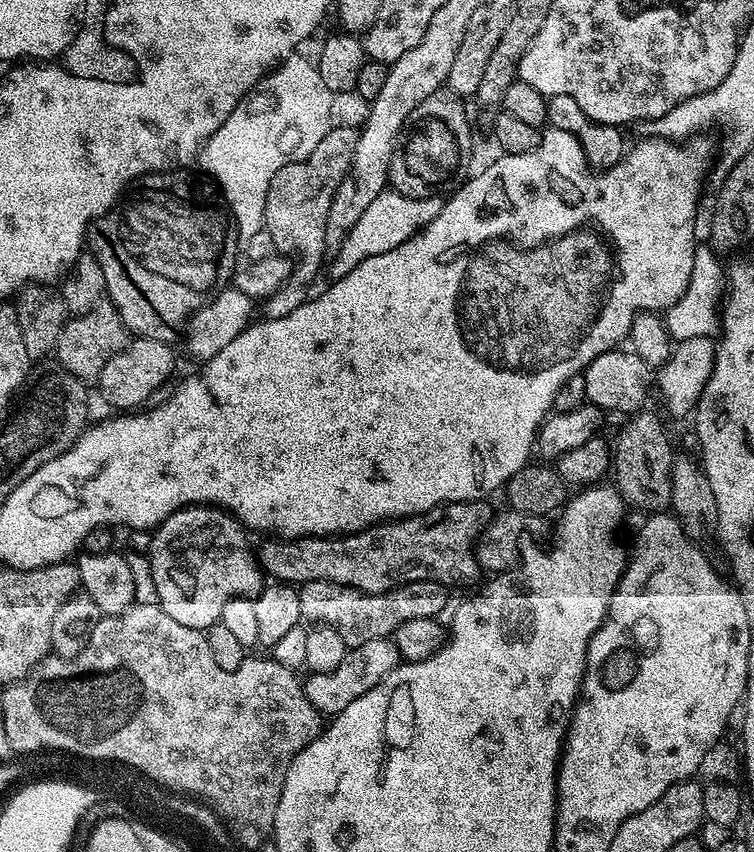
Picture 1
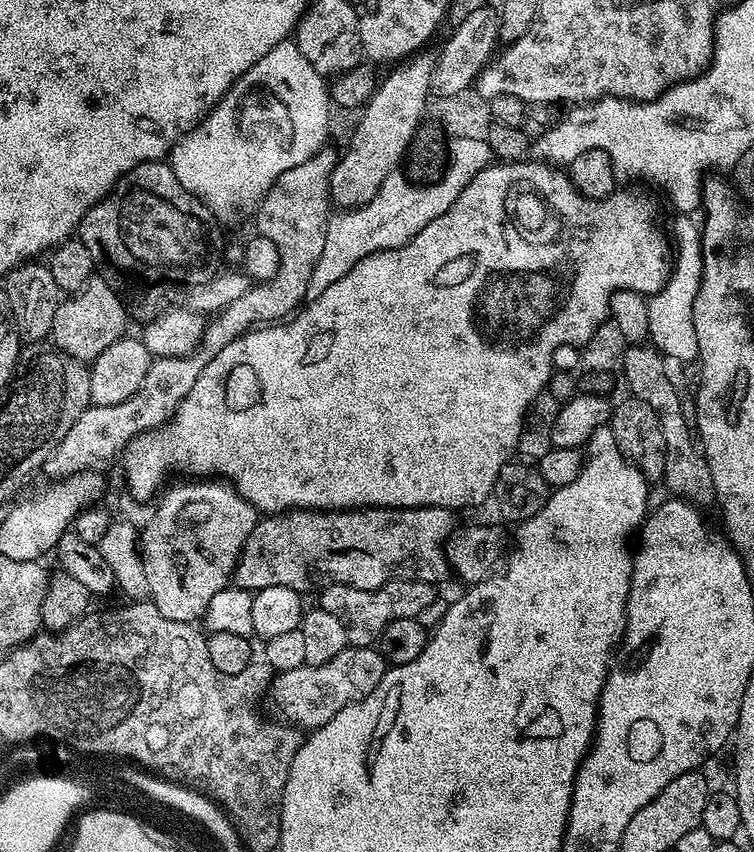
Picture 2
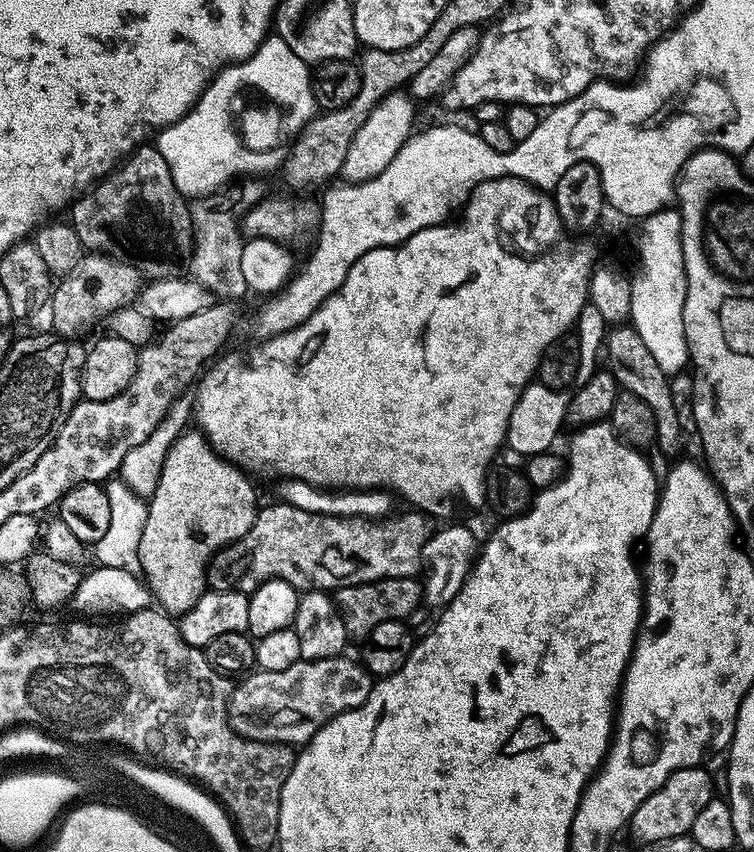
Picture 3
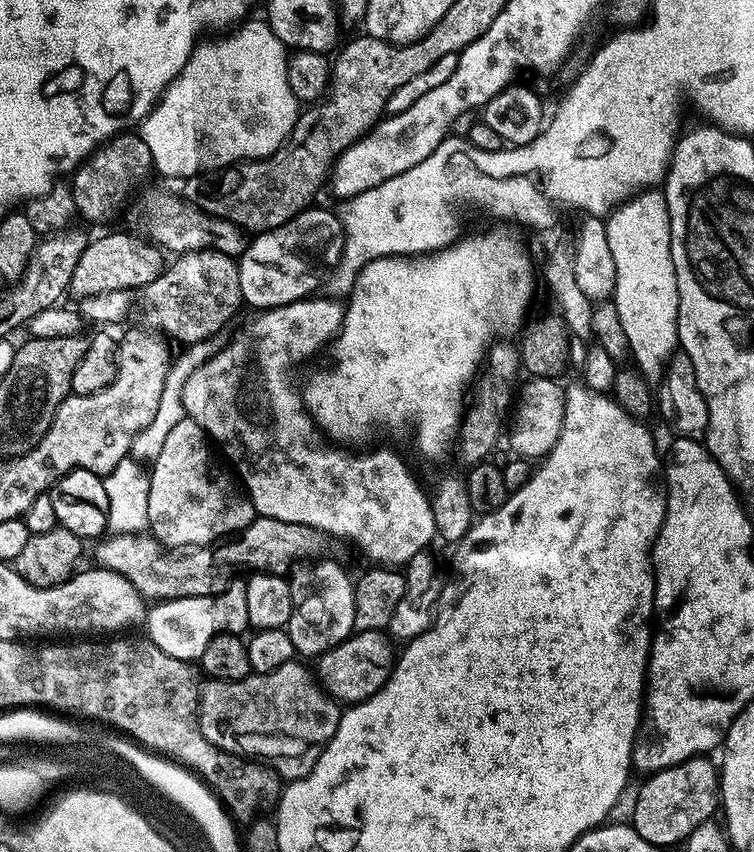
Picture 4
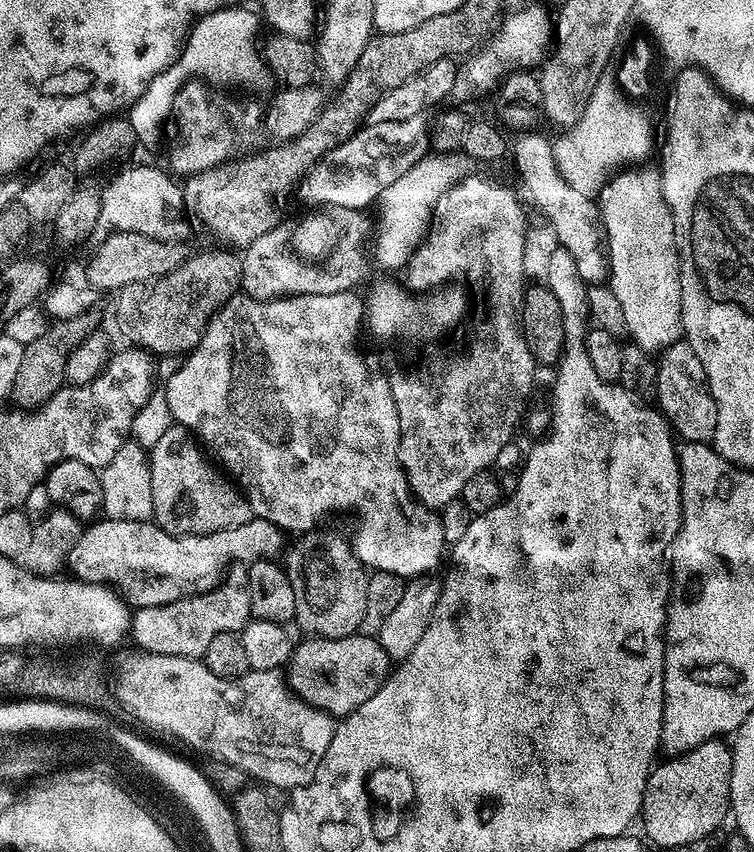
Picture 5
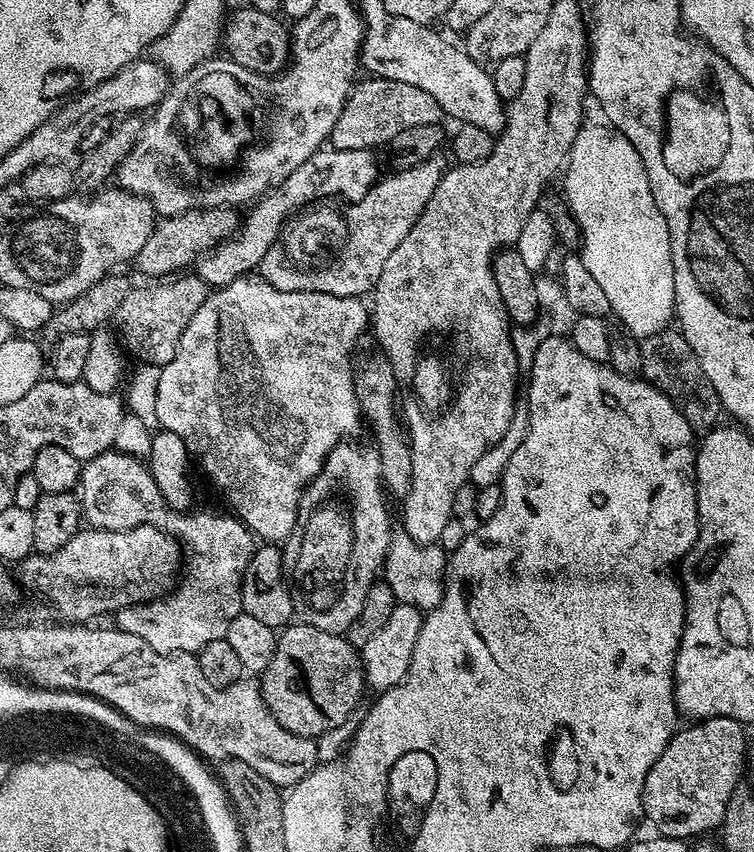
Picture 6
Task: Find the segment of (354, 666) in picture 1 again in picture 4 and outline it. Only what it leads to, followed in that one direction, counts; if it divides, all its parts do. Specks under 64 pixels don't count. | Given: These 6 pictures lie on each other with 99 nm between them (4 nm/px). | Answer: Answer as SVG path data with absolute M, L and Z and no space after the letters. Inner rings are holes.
M293 662L278 666L273 672L261 672L241 680L209 679L200 689L198 730L203 739L223 752L234 753L239 753L240 744L247 740L269 736L280 747L273 750L273 758L292 760L296 752L284 748L287 744L313 749L327 744L334 730L338 730L341 715L341 705L329 695L313 669L311 672L306 665Z

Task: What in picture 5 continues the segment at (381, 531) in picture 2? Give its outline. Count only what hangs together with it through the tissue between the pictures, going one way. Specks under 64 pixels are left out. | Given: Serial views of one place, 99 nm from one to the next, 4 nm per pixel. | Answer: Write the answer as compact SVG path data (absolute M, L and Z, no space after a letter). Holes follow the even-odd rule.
M100 518L88 525L70 550L67 571L77 580L114 586L124 603L136 610L170 606L175 600L217 588L234 562L279 557L286 539L278 526L259 518L200 536L176 536L152 520Z

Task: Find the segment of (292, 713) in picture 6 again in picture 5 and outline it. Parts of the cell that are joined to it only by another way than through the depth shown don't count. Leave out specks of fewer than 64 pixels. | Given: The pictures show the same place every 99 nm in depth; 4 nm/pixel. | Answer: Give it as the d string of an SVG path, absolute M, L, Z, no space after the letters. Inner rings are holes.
M375 635L342 638L304 638L292 650L286 665L286 683L300 699L333 718L343 718L366 702L390 675L390 661Z

